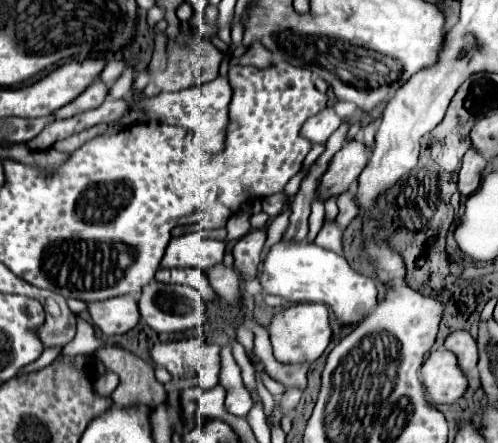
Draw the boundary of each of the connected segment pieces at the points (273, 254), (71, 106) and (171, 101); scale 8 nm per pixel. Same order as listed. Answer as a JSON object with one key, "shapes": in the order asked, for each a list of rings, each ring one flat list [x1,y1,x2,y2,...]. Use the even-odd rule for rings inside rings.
{"shapes":[[[278,241,262,261,258,281,268,295,278,295,290,303,326,303,342,323,360,321,376,307,376,283,356,273,342,255,316,245,314,241]],[[98,79,96,83,92,83,82,95,78,95,74,99,74,103,68,103,66,107,62,107,60,111,56,111,56,119,66,119,66,117,72,117,76,113,82,113,82,111,88,111,88,109,94,109,98,107,104,99,106,99,106,93,108,93,108,87]],[[216,77,214,81,200,85,200,87,182,89,176,93,160,93,158,97,142,99,140,109,158,123,186,129,206,153,222,153,224,141,226,141,226,127,228,127,230,97,232,97,232,87,228,79]]]}

